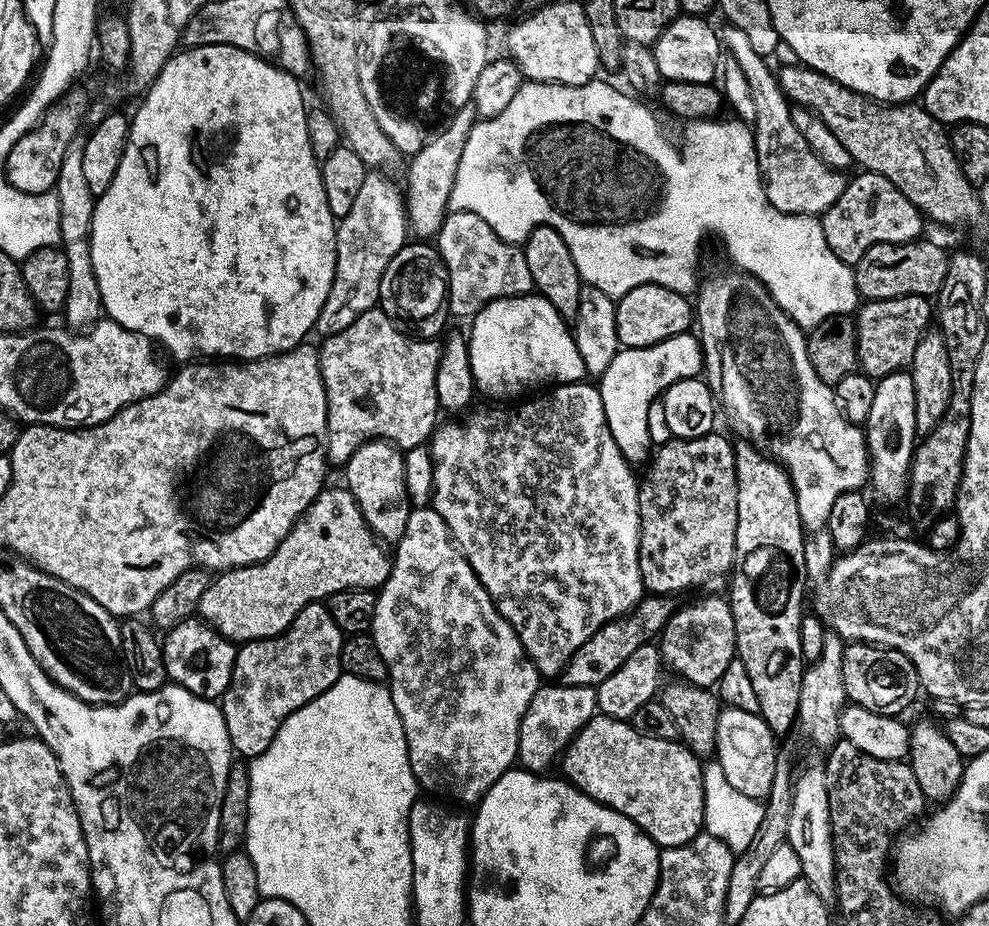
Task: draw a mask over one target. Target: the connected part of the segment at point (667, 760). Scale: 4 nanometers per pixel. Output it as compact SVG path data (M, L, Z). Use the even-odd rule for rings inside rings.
M603 714L593 716L590 722L586 722L580 731L576 733L576 737L567 748L564 749L562 757L562 765L564 764L563 779L572 784L578 790L582 790L590 798L594 798L599 804L604 804L608 808L612 808L618 814L622 814L626 818L630 818L630 822L634 822L652 841L661 849L673 848L674 846L682 846L686 842L690 842L694 837L699 836L704 826L704 764L701 757L695 756L684 744L679 740L667 740L666 738L646 738L646 734L638 734L638 730L634 730L631 723L626 720L615 720Z

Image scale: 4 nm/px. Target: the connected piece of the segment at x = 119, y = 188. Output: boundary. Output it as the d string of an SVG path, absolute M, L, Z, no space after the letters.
M215 44L214 46L198 46L197 48L184 48L173 54L162 66L153 84L149 84L143 93L144 101L136 113L131 113L128 126L128 141L126 150L122 154L122 162L118 162L118 174L114 174L114 182L101 196L95 197L96 209L92 215L92 234L89 238L90 258L93 262L94 277L101 291L101 302L107 319L118 322L126 330L138 332L149 341L157 342L172 356L177 356L180 362L188 362L201 352L204 358L231 358L236 362L245 360L261 360L263 356L277 356L279 352L289 352L299 344L305 343L307 332L311 333L316 326L316 319L330 294L330 286L334 282L336 269L336 225L337 217L330 214L330 206L326 206L326 190L322 186L320 173L321 161L314 158L314 150L310 150L310 138L306 138L306 118L308 108L304 104L304 96L300 93L300 84L295 75L285 72L283 68L264 60L255 52L247 52L245 48L235 48L229 44Z

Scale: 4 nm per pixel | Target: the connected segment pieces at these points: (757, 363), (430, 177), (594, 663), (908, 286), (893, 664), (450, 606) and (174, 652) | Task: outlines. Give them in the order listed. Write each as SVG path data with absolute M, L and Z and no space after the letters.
M731 270L732 272L716 272L708 281L701 283L698 288L698 295L694 300L694 320L700 324L700 332L698 331L698 339L705 353L712 354L716 348L716 356L720 359L720 392L722 404L728 407L728 412L732 415L732 420L741 428L742 431L748 432L747 439L755 444L757 448L767 449L769 453L779 463L783 464L792 485L796 491L796 501L798 502L798 514L800 521L804 523L805 529L815 530L823 529L828 522L828 515L834 506L834 498L838 498L838 494L843 492L851 492L853 490L863 489L866 481L870 476L870 461L868 459L868 441L866 432L861 425L851 424L840 410L839 403L836 399L836 393L826 382L822 382L822 378L818 378L818 374L814 374L814 366L810 366L810 354L808 353L808 342L806 339L805 329L800 328L795 320L791 320L784 311L777 306L774 298L768 293L768 288L758 278L754 278L748 272L739 270Z
M469 102L453 113L445 128L437 131L436 135L424 144L422 150L409 159L404 201L405 215L408 217L408 226L413 237L432 238L439 232L448 213L450 191L456 181L458 161L462 156L465 140L477 119L476 110Z
M648 594L631 612L602 625L595 634L586 638L586 642L578 646L578 650L574 650L574 654L570 654L559 674L559 683L566 686L595 686L606 682L606 678L610 678L610 674L614 674L614 670L618 670L618 666L622 666L622 662L626 662L626 658L630 658L638 646L649 643L653 637L663 632L674 611L672 602L667 596Z
M921 238L905 244L875 244L854 266L856 291L865 301L899 296L935 297L946 282L949 253L940 244Z
M863 642L845 643L842 654L842 679L847 699L857 708L865 708L877 712L879 716L899 717L916 700L916 695L921 695L922 689L918 670L914 670L914 662L906 658L896 648L885 648L879 644L865 644Z
M429 506L427 508L413 508L410 518L406 522L406 534L402 534L400 541L394 545L394 555L391 557L392 569L390 574L386 578L386 582L381 584L378 589L378 595L376 598L376 609L374 610L374 622L370 629L370 635L373 642L378 646L378 654L382 654L382 658L386 662L388 667L387 685L392 689L392 697L394 698L394 710L398 710L398 718L402 718L402 730L406 734L406 750L408 751L408 757L410 758L410 770L414 774L417 785L421 789L429 788L429 793L439 794L441 797L453 796L456 800L461 800L464 804L469 806L475 805L486 794L486 790L490 790L490 786L494 786L494 782L498 782L498 778L502 778L502 774L506 774L508 769L513 767L518 760L518 734L520 733L520 727L522 726L522 714L526 714L526 706L530 706L530 698L534 698L534 694L542 686L542 677L540 672L534 666L534 662L524 652L522 642L518 638L516 631L510 626L510 622L506 622L506 618L502 618L502 614L496 608L495 602L490 598L490 594L482 586L482 582L474 574L474 570L470 566L470 562L465 558L464 553L460 551L456 546L456 541L452 539L452 535L448 532L446 522L442 522L442 518L436 513L435 508Z
M199 618L183 620L178 626L167 629L162 636L164 661L171 683L190 690L190 694L203 700L219 701L230 686L230 678L236 661L237 645L227 640L218 630Z

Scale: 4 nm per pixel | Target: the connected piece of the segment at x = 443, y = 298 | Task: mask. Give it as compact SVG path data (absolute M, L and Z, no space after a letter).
M406 242L400 247L398 254L390 258L382 274L378 307L401 332L407 332L409 336L421 340L432 340L436 335L439 337L445 331L447 298L448 277L440 254L431 243Z

